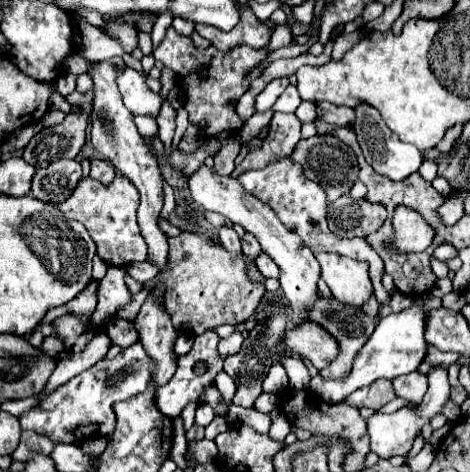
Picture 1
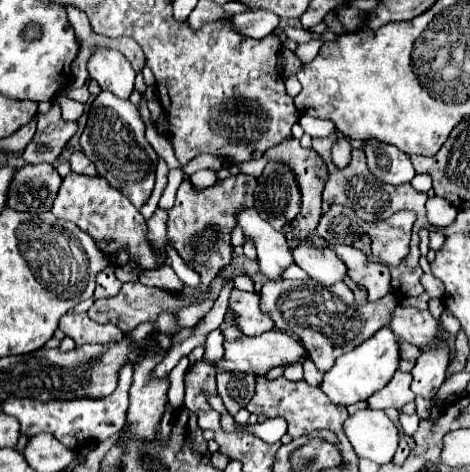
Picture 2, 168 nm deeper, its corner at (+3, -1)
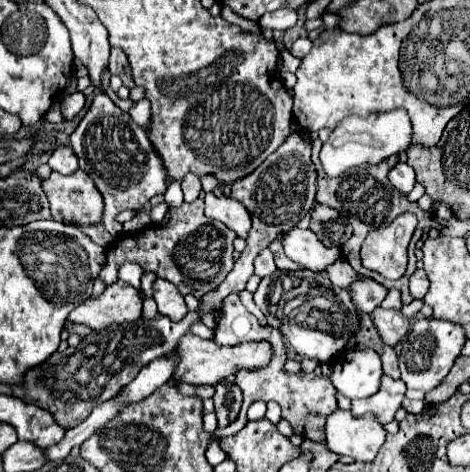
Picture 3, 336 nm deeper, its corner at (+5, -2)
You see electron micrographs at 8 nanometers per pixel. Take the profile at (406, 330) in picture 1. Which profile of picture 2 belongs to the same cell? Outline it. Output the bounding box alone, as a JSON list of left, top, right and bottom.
[320,326,400,406]

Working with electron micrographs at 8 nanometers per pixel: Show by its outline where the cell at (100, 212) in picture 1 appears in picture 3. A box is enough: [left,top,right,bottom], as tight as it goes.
[42,169,102,225]

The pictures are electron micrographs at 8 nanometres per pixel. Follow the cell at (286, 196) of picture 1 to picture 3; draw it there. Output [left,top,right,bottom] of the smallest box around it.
[350,279,386,313]

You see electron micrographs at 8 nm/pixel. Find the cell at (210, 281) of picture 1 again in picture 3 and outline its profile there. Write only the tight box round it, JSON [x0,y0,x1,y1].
[68,281,142,331]

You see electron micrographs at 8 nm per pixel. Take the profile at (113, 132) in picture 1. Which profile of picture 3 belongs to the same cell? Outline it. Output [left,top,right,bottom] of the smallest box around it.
[70,93,168,236]

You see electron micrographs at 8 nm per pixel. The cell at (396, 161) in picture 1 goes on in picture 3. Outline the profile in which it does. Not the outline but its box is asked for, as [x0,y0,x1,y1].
[388,163,416,195]

